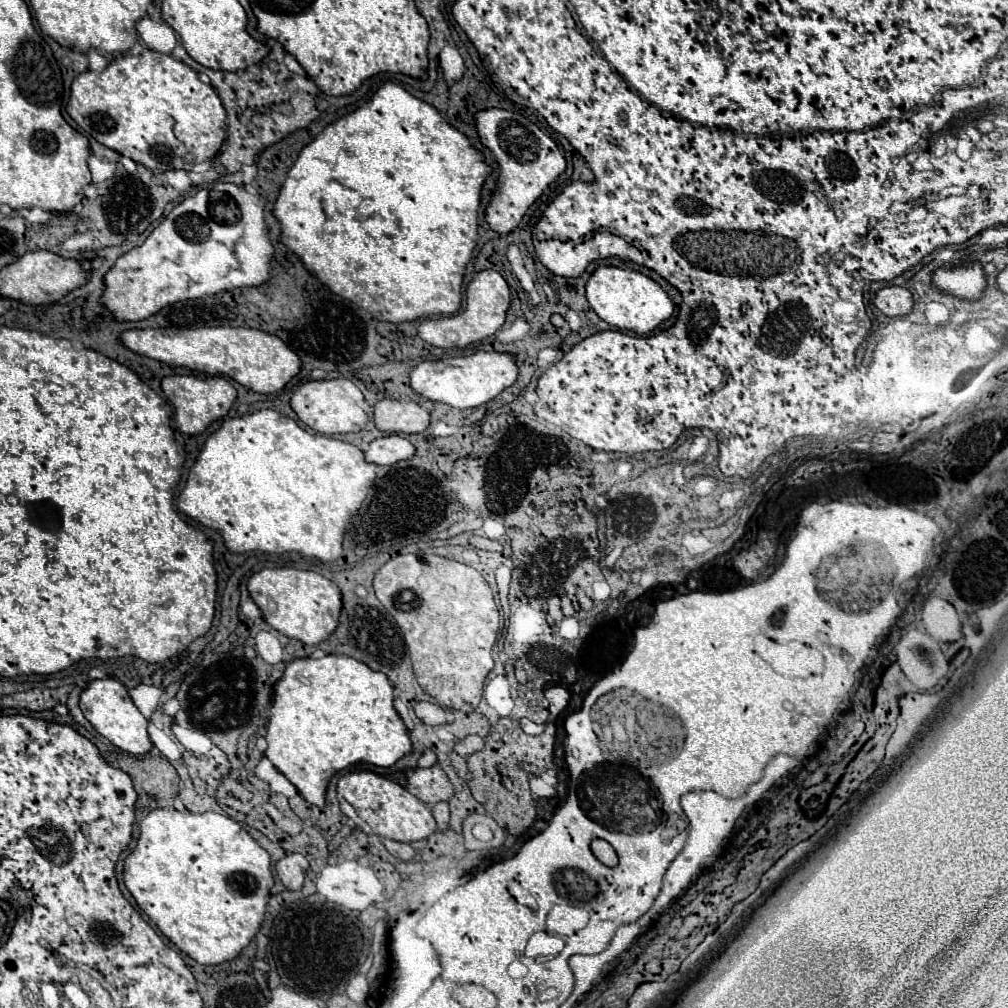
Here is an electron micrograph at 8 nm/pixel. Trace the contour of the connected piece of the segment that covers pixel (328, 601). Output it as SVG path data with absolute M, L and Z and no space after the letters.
M263 569L255 573L247 583L249 595L261 609L263 619L279 633L297 639L305 645L323 643L337 627L341 613L341 593L339 587L313 571L301 569Z

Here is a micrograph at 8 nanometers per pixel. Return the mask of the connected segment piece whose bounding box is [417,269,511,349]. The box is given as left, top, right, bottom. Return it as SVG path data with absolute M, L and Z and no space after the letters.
M485 269L485 271L477 273L473 277L473 281L467 285L463 311L459 311L457 315L451 315L451 317L421 321L421 325L417 327L417 335L425 343L429 343L433 347L441 347L441 349L467 347L475 341L481 341L481 339L493 335L497 329L501 329L501 325L505 323L505 313L509 309L509 303L511 303L511 293L509 293L505 279L497 271Z

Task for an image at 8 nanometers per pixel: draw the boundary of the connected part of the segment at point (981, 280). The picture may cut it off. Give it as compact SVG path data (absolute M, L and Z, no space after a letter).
M981 263L965 265L965 267L949 267L937 269L933 275L933 285L961 299L977 299L985 289L985 273Z

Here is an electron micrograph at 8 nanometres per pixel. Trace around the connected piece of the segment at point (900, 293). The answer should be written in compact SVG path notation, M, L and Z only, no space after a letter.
M885 287L877 291L875 305L887 317L903 317L909 315L913 309L913 295L903 287Z

